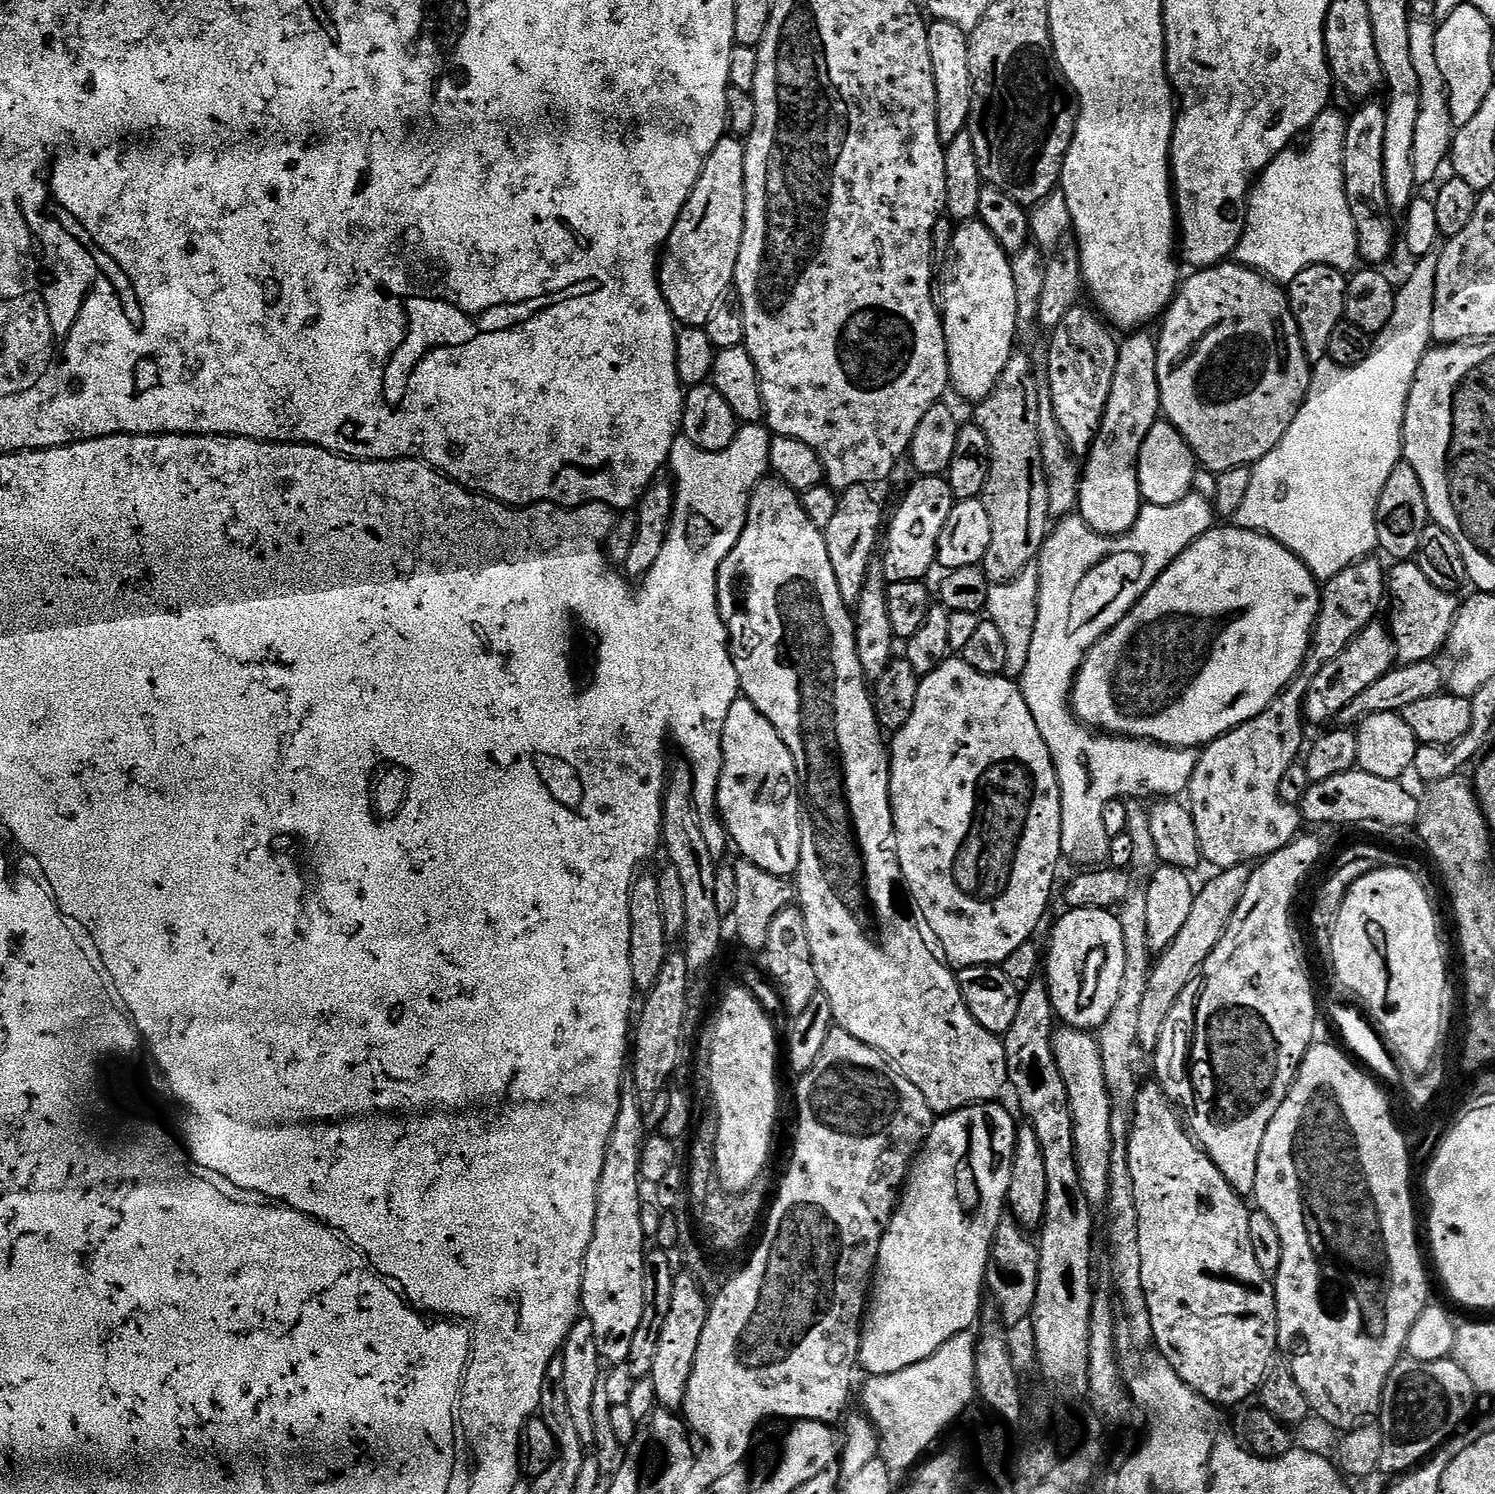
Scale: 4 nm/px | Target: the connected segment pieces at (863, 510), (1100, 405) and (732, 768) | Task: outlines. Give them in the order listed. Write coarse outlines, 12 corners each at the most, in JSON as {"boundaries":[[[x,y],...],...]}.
{"boundaries":[[[871,487],[843,489],[823,529],[846,602],[860,599],[880,528]],[[1091,307],[1051,329],[1046,392],[1076,454],[1106,410],[1120,353]],[[747,698],[726,714],[716,807],[739,855],[795,877],[802,776]]]}

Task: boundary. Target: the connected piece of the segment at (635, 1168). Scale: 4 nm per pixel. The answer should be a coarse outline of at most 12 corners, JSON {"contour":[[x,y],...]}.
{"contour":[[621,1099],[584,1259],[583,1315],[623,1365],[644,1313],[642,1112]]}

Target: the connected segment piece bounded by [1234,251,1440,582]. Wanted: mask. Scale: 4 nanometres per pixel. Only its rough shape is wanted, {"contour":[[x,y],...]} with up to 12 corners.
{"contour":[[1439,251],[1370,354],[1313,367],[1237,528],[1317,581],[1378,548]]}

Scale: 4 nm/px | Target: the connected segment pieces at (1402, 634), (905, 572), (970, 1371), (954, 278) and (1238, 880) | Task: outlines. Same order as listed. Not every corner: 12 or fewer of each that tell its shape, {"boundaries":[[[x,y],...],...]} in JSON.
{"boundaries":[[[1416,562],[1386,576],[1400,662],[1431,661],[1458,600]],[[943,475],[920,476],[900,500],[882,571],[923,581],[954,497]],[[975,1331],[873,1376],[864,1408],[904,1472],[978,1396]],[[979,222],[952,236],[948,379],[985,400],[1018,343],[1009,253]],[[1223,869],[1197,891],[1186,924],[1151,969],[1138,1046],[1164,1022],[1224,937],[1251,869]]]}

